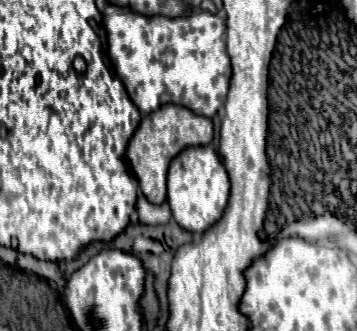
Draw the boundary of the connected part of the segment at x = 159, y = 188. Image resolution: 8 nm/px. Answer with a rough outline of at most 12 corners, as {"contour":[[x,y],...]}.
{"contour":[[176,104],[146,114],[126,158],[152,204],[170,160],[210,144],[212,120]]}

